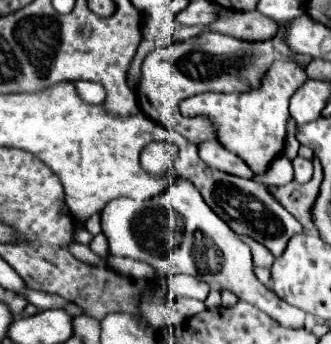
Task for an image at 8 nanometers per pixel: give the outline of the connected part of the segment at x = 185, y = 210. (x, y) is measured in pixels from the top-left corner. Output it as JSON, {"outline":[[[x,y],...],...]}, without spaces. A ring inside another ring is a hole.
{"outline":[[[176,179],[166,193],[140,203],[126,197],[114,199],[104,207],[100,217],[110,255],[144,261],[152,265],[156,275],[162,279],[192,275],[208,285],[218,285],[232,291],[240,301],[258,307],[284,327],[304,327],[306,313],[288,305],[286,301],[280,301],[254,277],[250,247],[242,243],[230,231],[230,227],[204,203],[202,195],[194,189],[192,183]]]}

